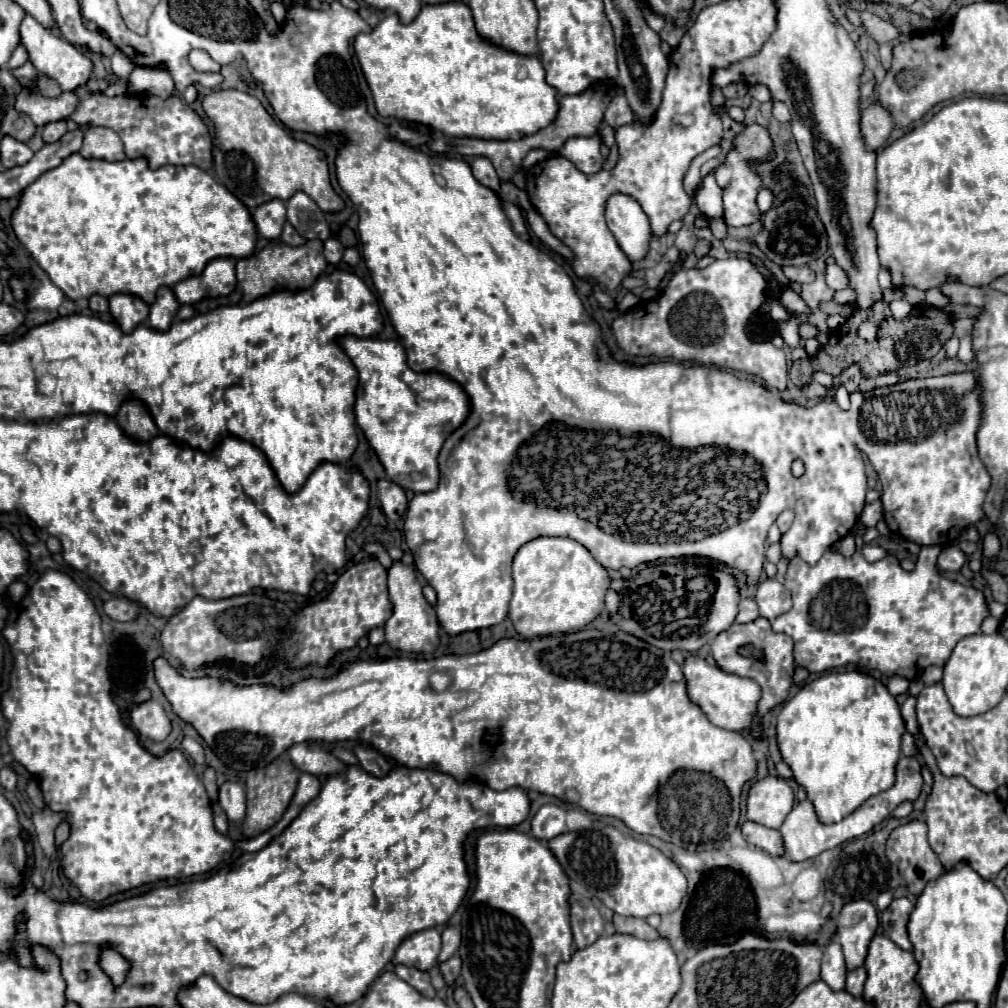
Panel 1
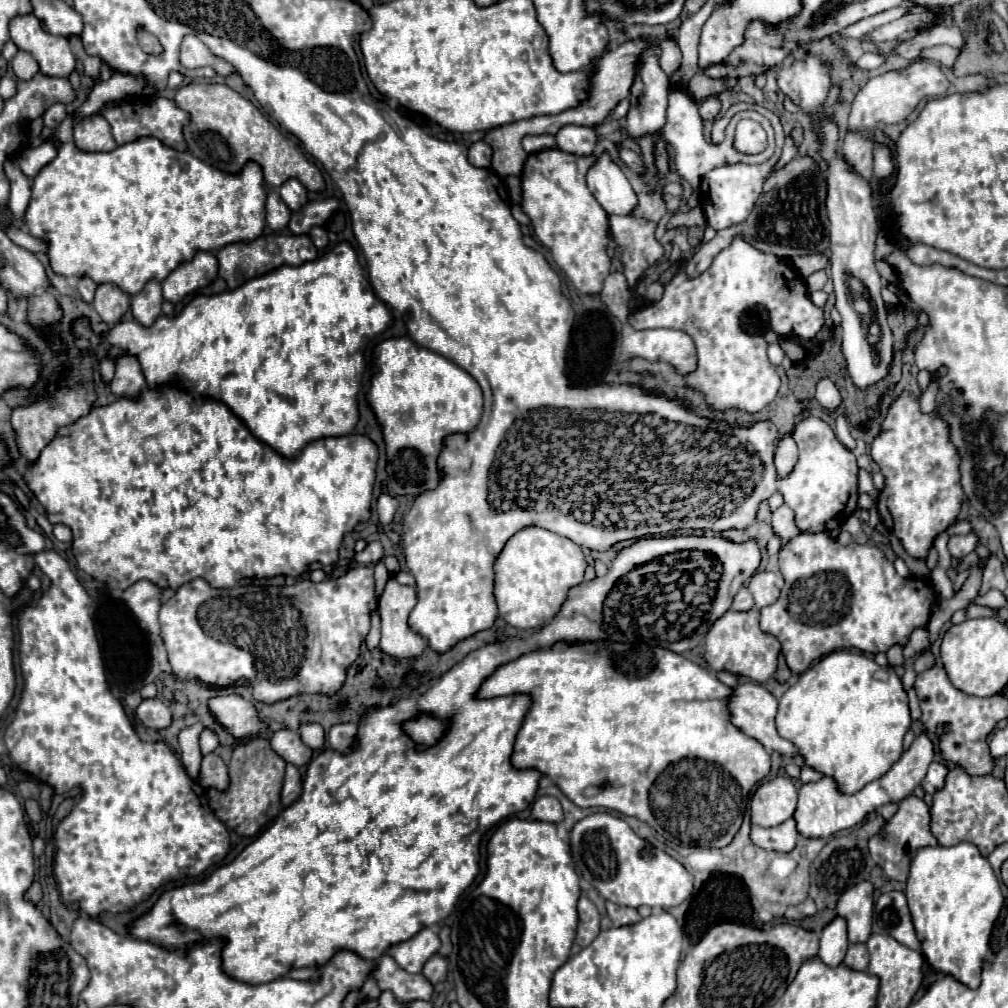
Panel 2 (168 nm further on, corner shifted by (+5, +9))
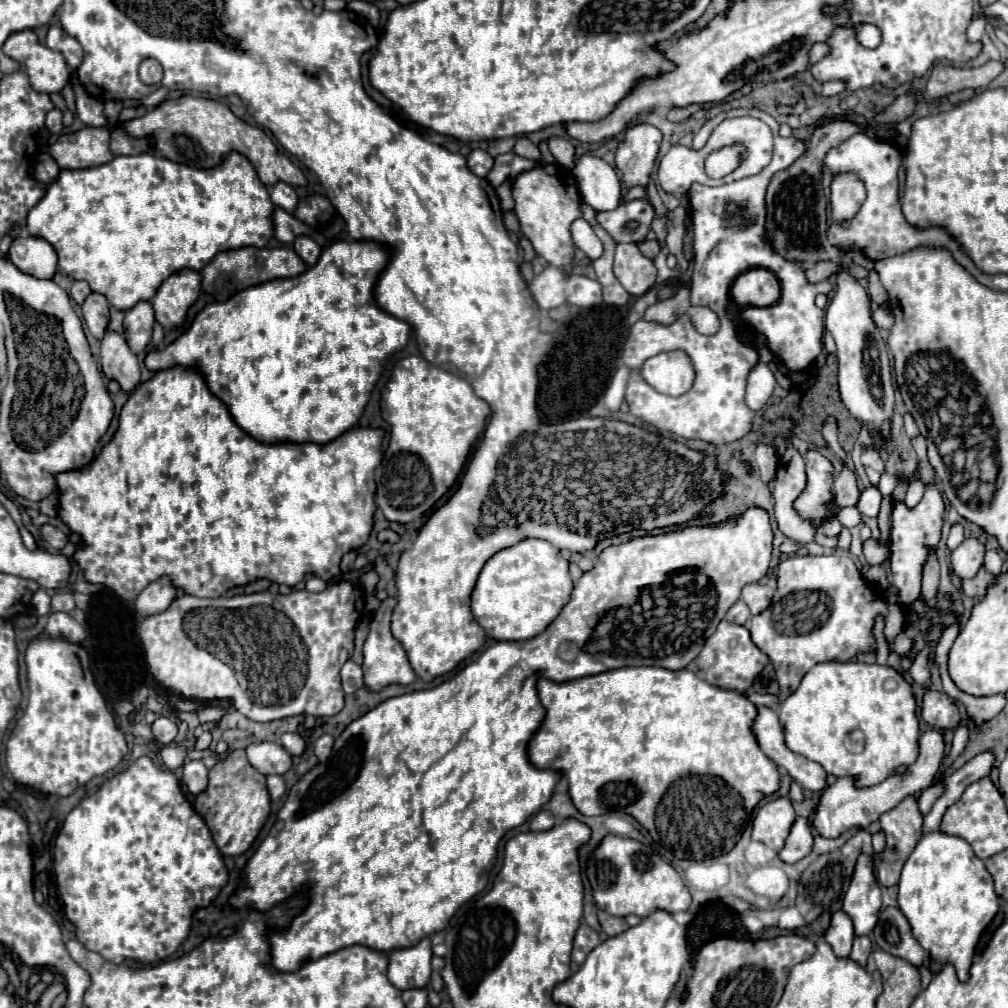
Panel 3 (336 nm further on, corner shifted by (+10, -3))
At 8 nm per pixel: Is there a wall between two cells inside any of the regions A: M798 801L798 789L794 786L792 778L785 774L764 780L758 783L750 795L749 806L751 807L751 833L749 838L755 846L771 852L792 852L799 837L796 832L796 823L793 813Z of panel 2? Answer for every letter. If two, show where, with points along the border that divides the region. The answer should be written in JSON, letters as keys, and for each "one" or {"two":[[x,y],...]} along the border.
{"A":{"two":[[791,817],[776,825],[766,827],[752,824]]}}

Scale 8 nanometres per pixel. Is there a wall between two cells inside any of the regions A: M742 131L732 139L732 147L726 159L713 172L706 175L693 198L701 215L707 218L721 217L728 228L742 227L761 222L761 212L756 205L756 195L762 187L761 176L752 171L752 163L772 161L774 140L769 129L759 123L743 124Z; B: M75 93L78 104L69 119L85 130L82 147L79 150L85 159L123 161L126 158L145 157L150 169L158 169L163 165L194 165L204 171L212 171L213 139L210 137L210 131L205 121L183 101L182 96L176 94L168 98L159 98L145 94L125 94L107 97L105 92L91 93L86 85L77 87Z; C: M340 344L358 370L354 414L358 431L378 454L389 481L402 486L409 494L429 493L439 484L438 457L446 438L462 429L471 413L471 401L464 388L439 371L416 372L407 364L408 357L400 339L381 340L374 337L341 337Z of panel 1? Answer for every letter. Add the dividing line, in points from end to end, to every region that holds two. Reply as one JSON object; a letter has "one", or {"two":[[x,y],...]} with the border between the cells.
{"A":{"two":[[713,171],[715,182],[721,190],[723,217]]},"B":{"two":[[84,129],[88,125],[110,128],[119,137],[127,157]]},"C":"one"}

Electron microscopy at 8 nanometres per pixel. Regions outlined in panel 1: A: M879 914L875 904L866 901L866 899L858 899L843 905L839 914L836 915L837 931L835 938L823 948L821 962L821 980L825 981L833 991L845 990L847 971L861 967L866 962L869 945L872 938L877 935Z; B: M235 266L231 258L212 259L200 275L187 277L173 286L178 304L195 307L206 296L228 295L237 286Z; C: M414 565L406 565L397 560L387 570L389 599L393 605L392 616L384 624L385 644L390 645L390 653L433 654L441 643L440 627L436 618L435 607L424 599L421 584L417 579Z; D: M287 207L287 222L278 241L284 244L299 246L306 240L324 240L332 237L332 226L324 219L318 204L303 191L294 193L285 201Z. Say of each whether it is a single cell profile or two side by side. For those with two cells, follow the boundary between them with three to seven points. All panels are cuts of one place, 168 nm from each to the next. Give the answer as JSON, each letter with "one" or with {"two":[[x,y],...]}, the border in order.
{"A":{"two":[[834,938],[841,946],[847,970]]},"B":"one","C":"one","D":{"two":[[287,222],[296,230],[306,239]]}}

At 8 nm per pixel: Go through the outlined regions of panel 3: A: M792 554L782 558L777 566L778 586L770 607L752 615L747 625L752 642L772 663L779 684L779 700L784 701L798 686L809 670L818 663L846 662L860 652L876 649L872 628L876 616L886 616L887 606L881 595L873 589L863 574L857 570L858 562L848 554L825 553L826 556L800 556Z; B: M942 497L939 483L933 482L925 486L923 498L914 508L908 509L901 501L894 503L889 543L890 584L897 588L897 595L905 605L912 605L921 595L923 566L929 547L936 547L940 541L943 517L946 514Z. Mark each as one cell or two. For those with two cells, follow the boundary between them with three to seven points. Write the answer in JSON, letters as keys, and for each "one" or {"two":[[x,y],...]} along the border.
{"A":"one","B":"one"}

